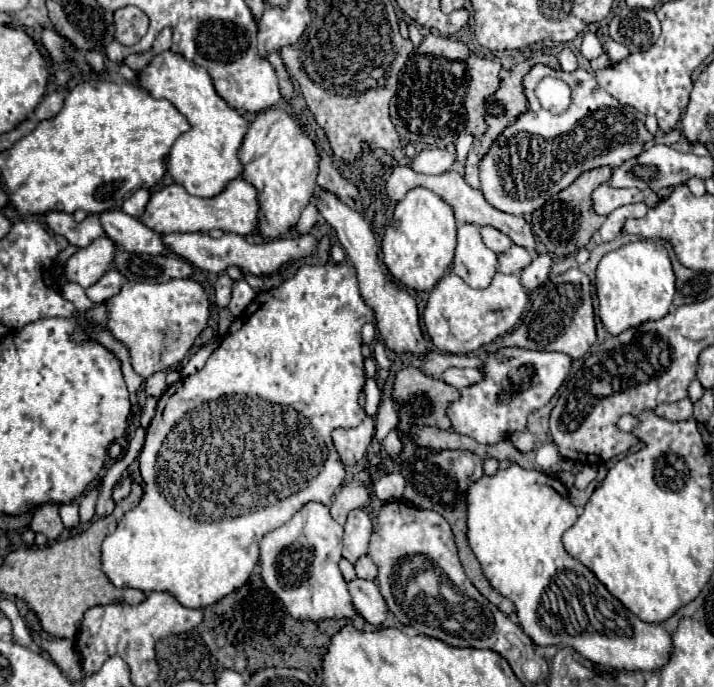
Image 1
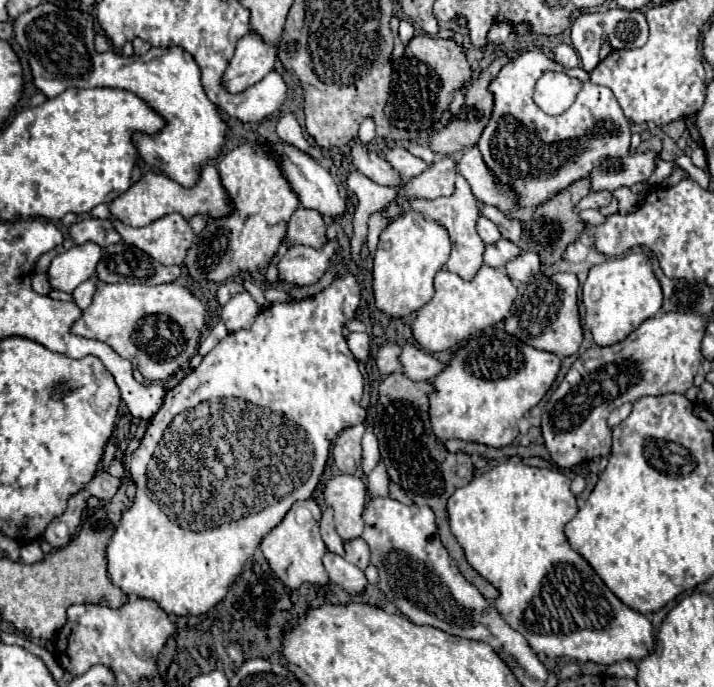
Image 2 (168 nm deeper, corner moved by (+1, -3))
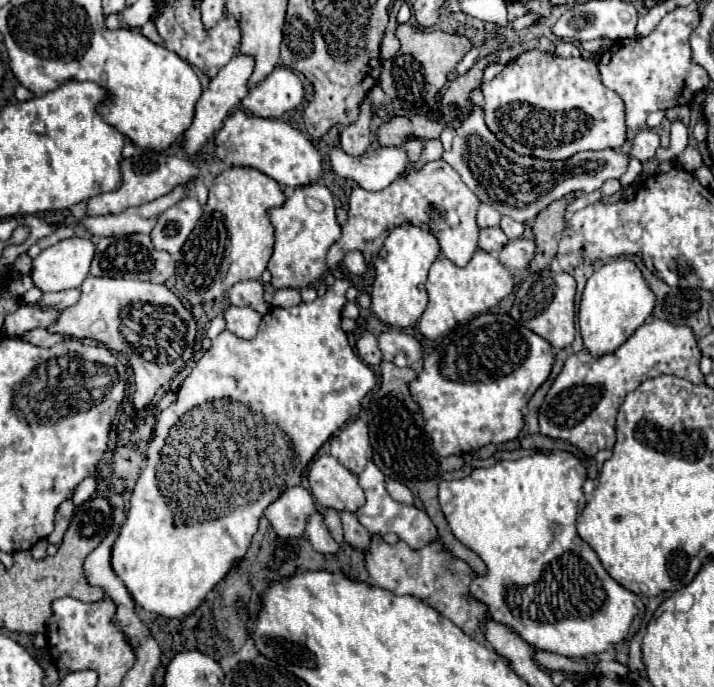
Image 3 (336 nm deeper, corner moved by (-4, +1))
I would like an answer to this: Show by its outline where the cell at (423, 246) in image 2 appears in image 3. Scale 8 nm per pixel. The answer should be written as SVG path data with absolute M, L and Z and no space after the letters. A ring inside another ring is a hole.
M403 224L397 226L385 240L383 248L373 260L375 266L375 284L371 292L371 310L373 314L395 328L405 328L409 324L415 324L423 310L427 308L427 272L435 258L439 258L439 240L435 234L415 226L415 224Z

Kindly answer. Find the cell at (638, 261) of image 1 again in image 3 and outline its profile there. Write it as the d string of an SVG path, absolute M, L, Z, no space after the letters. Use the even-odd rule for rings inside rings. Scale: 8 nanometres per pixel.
M621 256L603 264L587 280L579 304L579 332L585 348L595 356L613 352L653 314L653 308L655 294L631 258Z

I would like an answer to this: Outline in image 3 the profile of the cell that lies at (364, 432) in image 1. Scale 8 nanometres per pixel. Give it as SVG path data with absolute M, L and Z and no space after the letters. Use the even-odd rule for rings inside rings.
M353 420L343 426L331 440L331 456L335 456L347 470L359 476L369 462L371 446L369 446L369 428L363 420Z

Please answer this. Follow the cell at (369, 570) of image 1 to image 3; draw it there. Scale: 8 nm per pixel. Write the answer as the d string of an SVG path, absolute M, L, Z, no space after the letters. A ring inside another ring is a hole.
M341 512L341 520L345 530L345 542L359 552L367 552L371 544L371 534L359 524L357 516L351 512Z

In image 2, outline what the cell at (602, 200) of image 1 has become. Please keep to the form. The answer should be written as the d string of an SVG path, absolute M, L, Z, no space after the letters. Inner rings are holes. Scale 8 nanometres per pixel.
M590 192L588 196L584 196L578 204L576 204L576 212L580 210L586 210L586 208L602 208L602 206L608 206L612 200L612 194L610 192Z

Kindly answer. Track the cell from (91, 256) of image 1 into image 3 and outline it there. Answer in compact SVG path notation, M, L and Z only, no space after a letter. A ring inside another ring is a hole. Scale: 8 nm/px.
M69 238L45 248L33 260L31 278L43 292L79 288L89 276L95 244L87 238Z

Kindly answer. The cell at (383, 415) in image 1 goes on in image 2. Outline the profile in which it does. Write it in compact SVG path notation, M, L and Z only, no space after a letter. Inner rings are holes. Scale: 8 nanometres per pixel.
M378 462L378 466L372 470L372 474L368 476L368 494L370 496L388 496L388 474L382 462Z

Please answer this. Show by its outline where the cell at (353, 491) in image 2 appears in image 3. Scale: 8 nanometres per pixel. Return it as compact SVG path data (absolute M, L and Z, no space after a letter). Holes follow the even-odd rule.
M329 454L317 456L309 464L309 484L317 504L325 508L357 514L359 506L363 506L365 494L359 478Z

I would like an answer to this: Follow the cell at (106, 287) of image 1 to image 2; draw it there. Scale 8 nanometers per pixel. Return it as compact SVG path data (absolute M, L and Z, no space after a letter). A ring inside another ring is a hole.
M90 278L86 282L82 282L74 292L72 292L72 298L74 298L74 304L78 304L78 308L86 308L90 306L90 298L96 290L96 284L98 284L98 278Z

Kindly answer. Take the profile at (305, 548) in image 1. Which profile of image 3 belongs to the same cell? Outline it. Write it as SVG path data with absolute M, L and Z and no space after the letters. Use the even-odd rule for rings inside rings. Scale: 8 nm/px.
M297 486L297 488L285 490L281 498L275 500L265 510L265 518L269 520L269 526L279 538L303 540L307 538L307 532L305 532L307 518L311 518L311 514L315 512L317 508L311 492L303 486Z

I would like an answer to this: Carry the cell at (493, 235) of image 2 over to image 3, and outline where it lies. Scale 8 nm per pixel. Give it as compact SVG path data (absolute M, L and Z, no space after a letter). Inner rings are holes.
M487 204L479 206L479 212L477 212L479 228L495 228L495 226L499 226L499 220L501 220L501 214L497 210L493 210Z

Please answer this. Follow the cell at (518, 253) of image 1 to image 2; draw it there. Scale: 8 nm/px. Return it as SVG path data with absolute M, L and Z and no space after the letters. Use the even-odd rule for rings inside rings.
M500 238L498 242L486 246L484 264L492 266L492 268L502 268L510 258L516 258L518 254L520 254L520 248L514 242L510 242L506 238Z

